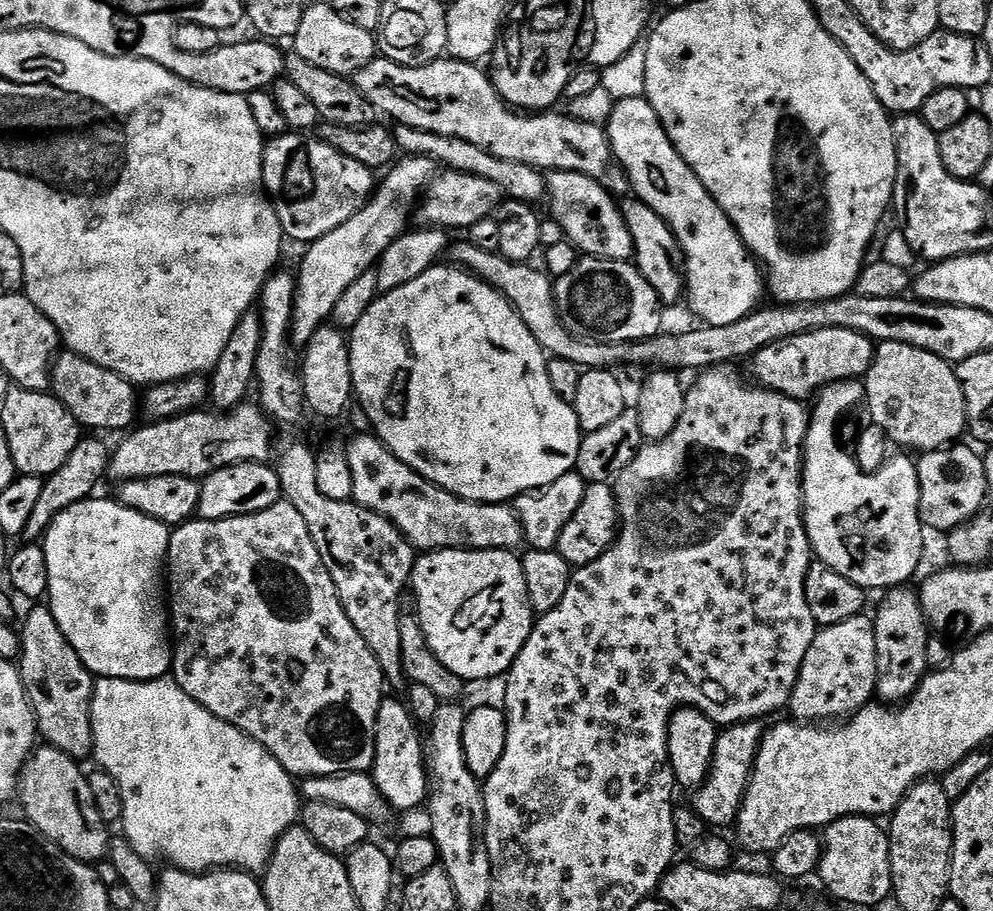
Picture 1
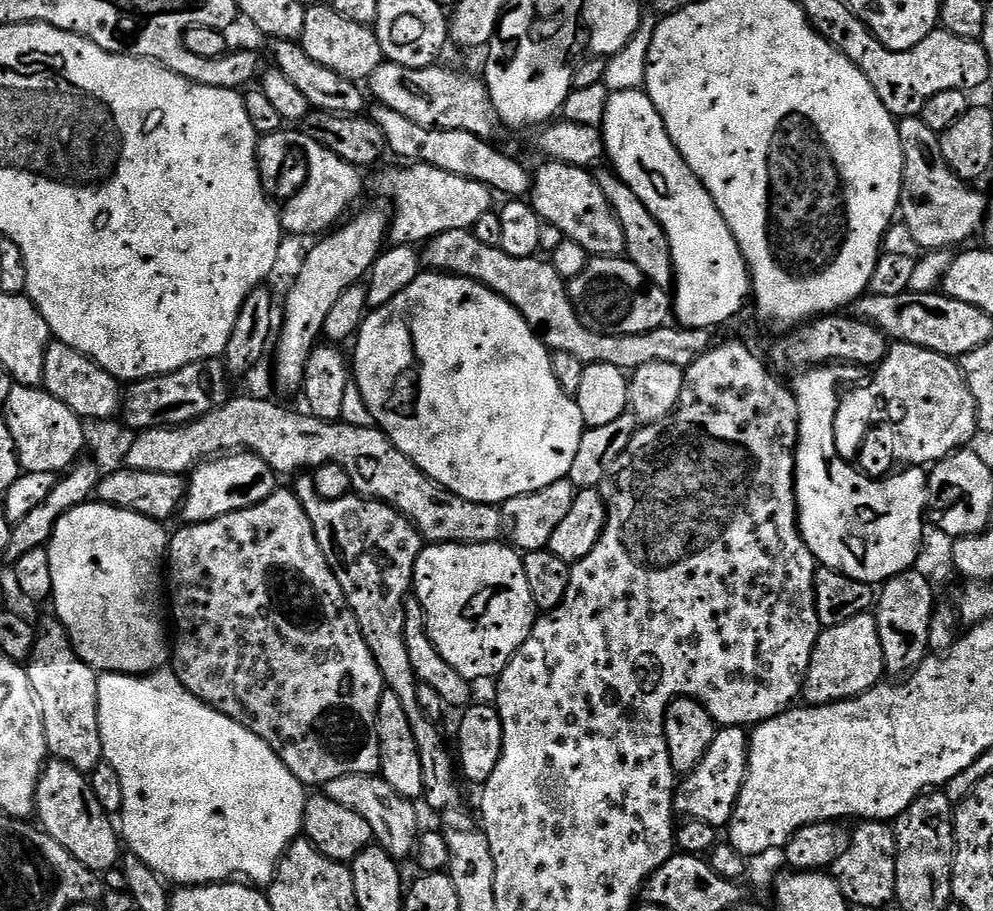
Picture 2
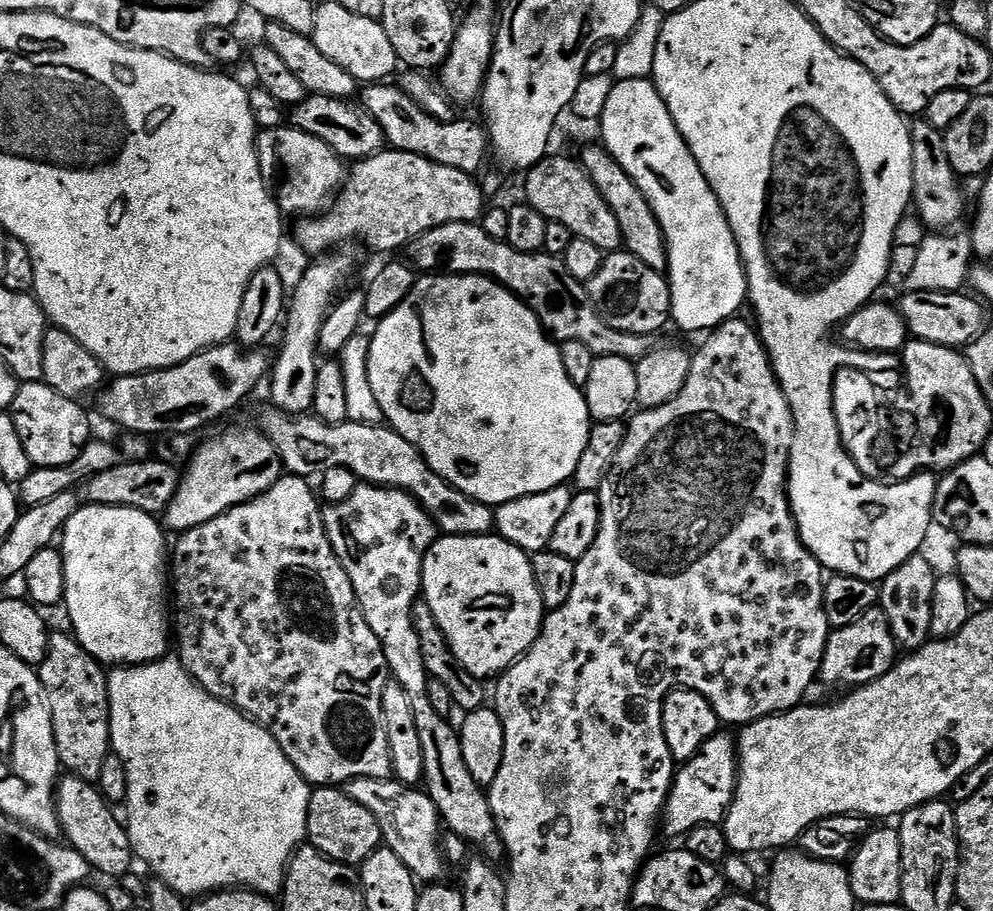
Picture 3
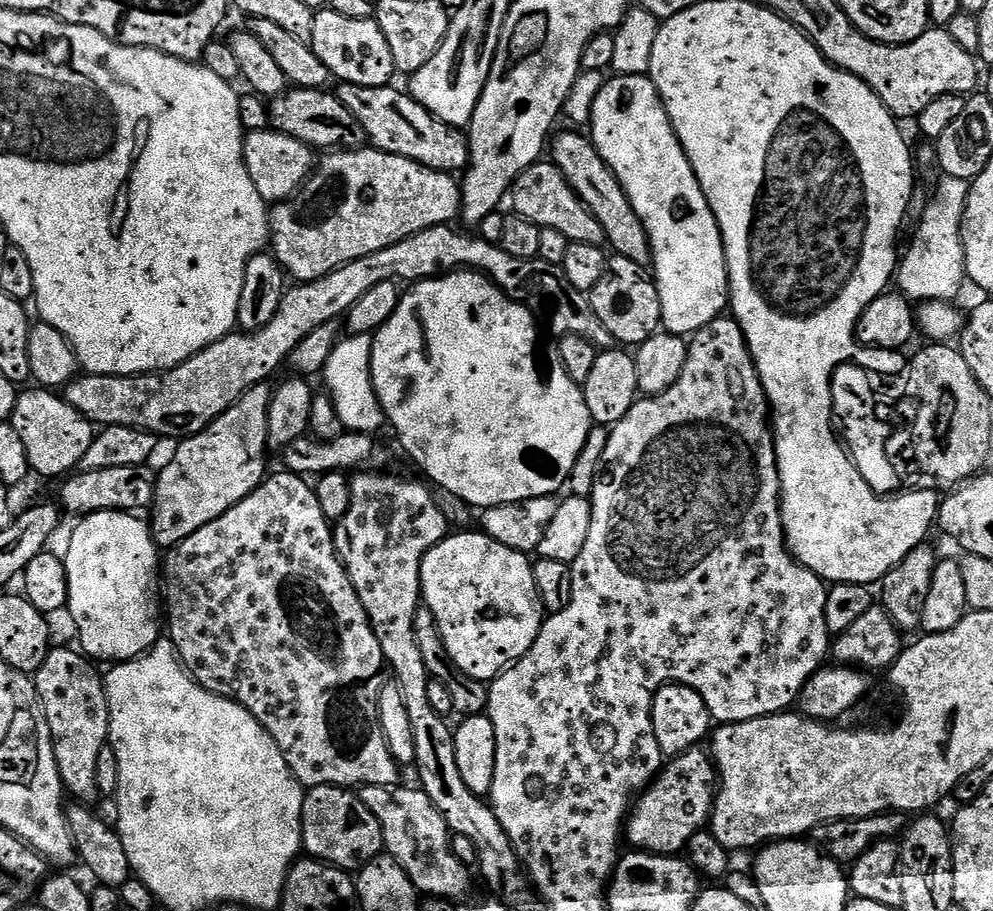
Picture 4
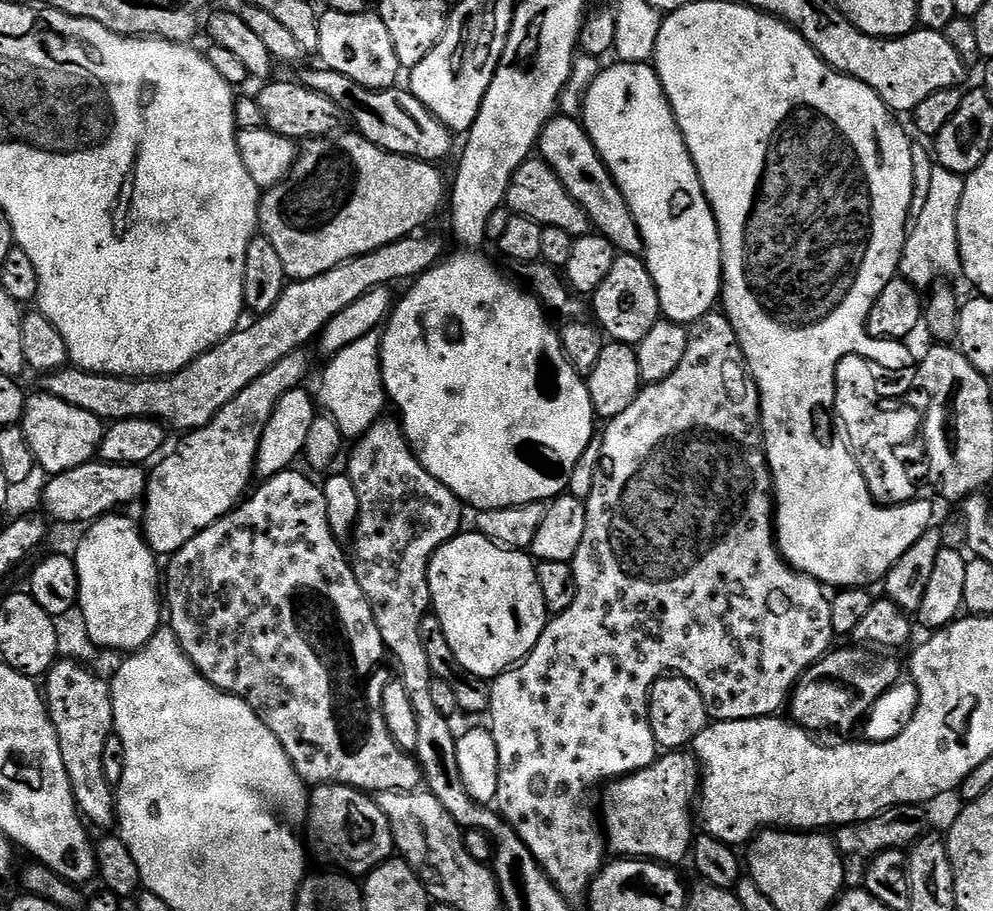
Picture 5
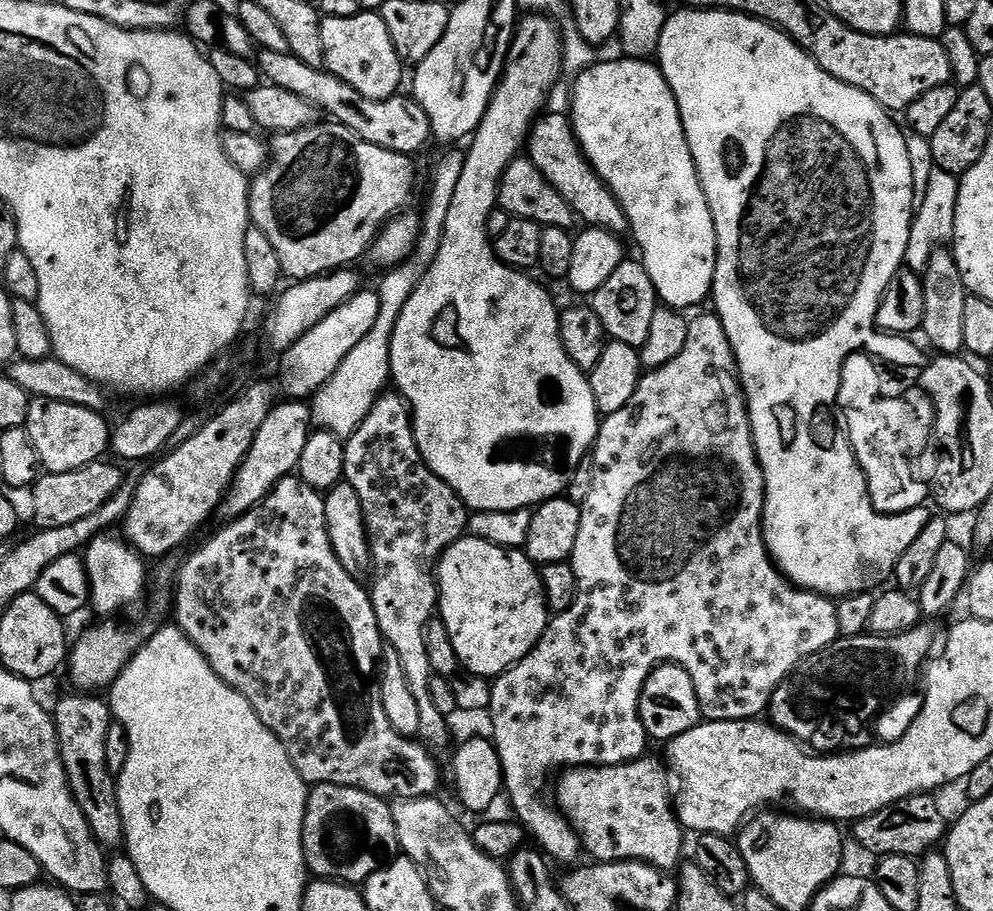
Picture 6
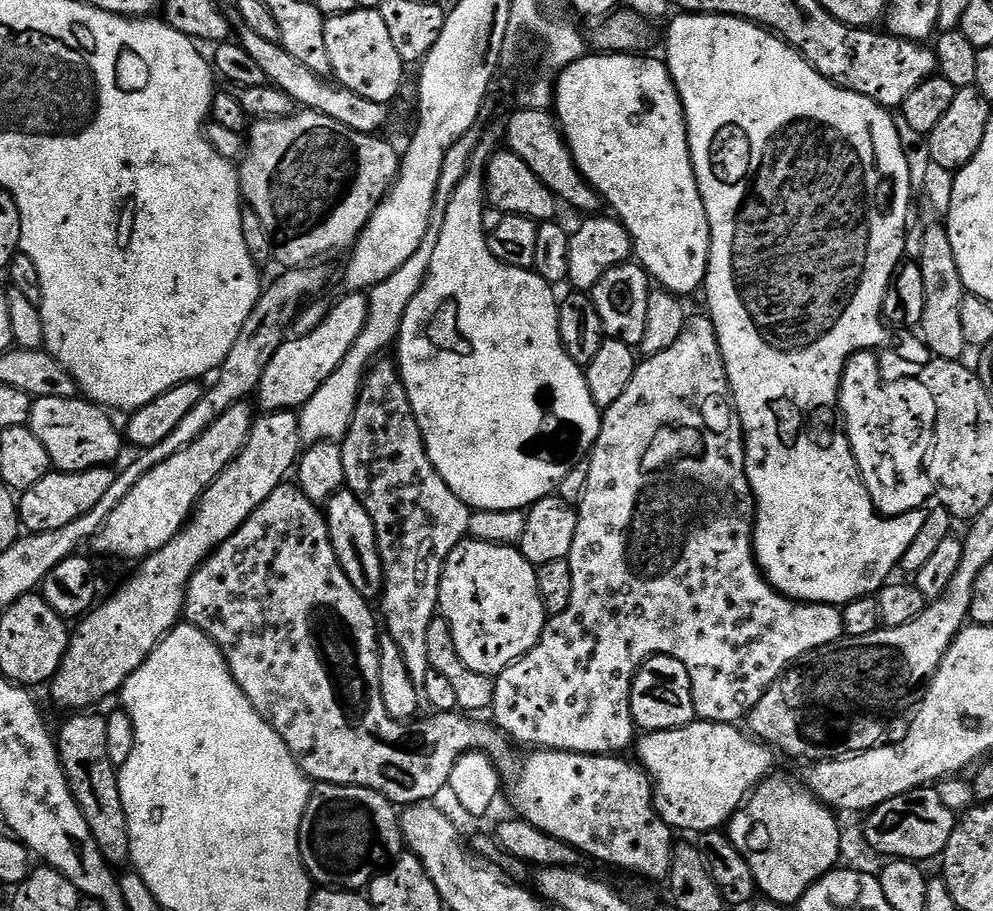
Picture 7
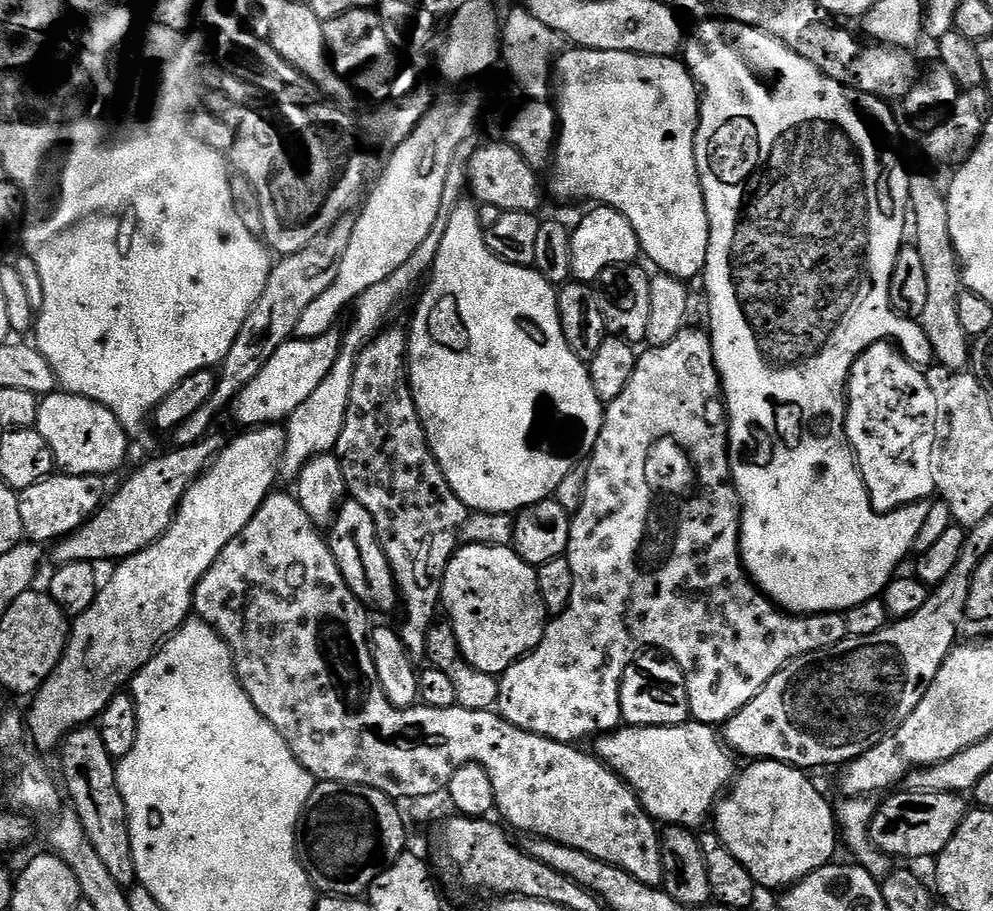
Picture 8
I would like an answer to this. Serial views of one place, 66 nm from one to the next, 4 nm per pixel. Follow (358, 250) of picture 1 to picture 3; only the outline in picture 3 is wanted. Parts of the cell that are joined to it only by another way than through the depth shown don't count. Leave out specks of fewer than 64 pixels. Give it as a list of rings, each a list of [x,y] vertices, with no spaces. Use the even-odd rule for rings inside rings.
[[[328,254],[323,257],[324,260],[321,264],[312,264],[309,266],[308,269],[305,270],[304,273],[300,276],[300,281],[296,284],[296,289],[291,289],[290,292],[290,299],[287,301],[286,304],[286,315],[283,317],[282,320],[282,332],[284,328],[284,341],[280,344],[280,353],[277,354],[276,360],[274,356],[274,363],[271,365],[270,368],[270,381],[272,380],[272,400],[270,400],[271,407],[275,408],[277,412],[283,412],[284,415],[290,417],[298,417],[303,416],[305,414],[312,412],[312,403],[314,402],[314,382],[316,381],[316,369],[318,367],[318,360],[315,360],[312,357],[312,348],[314,352],[314,345],[316,344],[316,336],[322,330],[322,322],[326,322],[326,318],[328,317],[328,309],[332,307],[334,301],[337,299],[338,293],[341,291],[339,290],[340,287],[343,286],[344,283],[347,282],[348,279],[352,276],[352,260],[348,256],[336,256],[340,254]]]

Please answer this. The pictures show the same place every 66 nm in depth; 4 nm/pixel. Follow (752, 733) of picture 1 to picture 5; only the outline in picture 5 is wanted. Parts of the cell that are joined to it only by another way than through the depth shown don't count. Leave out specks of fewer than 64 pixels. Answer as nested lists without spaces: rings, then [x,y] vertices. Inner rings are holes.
[[[668,750],[660,755],[653,759],[650,766],[613,780],[603,789],[602,832],[606,837],[607,851],[613,857],[654,860],[657,864],[680,866],[683,860],[685,863],[689,859],[692,851],[698,764],[684,750]]]

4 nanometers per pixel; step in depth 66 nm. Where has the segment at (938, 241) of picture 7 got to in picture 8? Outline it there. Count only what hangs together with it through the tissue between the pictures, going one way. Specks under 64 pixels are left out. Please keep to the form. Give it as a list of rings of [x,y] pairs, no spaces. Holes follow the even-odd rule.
[[[931,175],[908,177],[908,206],[910,216],[916,219],[916,240],[914,246],[922,258],[922,267],[926,269],[926,307],[922,310],[919,325],[923,328],[926,338],[930,338],[930,346],[935,363],[941,368],[948,368],[951,372],[962,372],[970,364],[970,337],[966,330],[962,330],[962,322],[958,319],[958,298],[962,291],[962,269],[960,261],[956,259],[956,247],[950,238],[950,214],[945,193],[940,190]]]

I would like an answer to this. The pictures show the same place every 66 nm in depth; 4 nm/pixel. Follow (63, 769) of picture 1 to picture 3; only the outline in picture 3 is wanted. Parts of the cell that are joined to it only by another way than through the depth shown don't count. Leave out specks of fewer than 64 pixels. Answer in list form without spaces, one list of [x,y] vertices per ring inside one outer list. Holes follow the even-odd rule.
[[[65,775],[56,785],[54,801],[63,839],[74,851],[82,854],[93,873],[101,872],[104,876],[119,878],[130,872],[133,867],[131,864],[134,864],[134,853],[128,841],[127,827],[112,817],[113,809],[104,803],[103,796],[91,783],[78,776]]]

